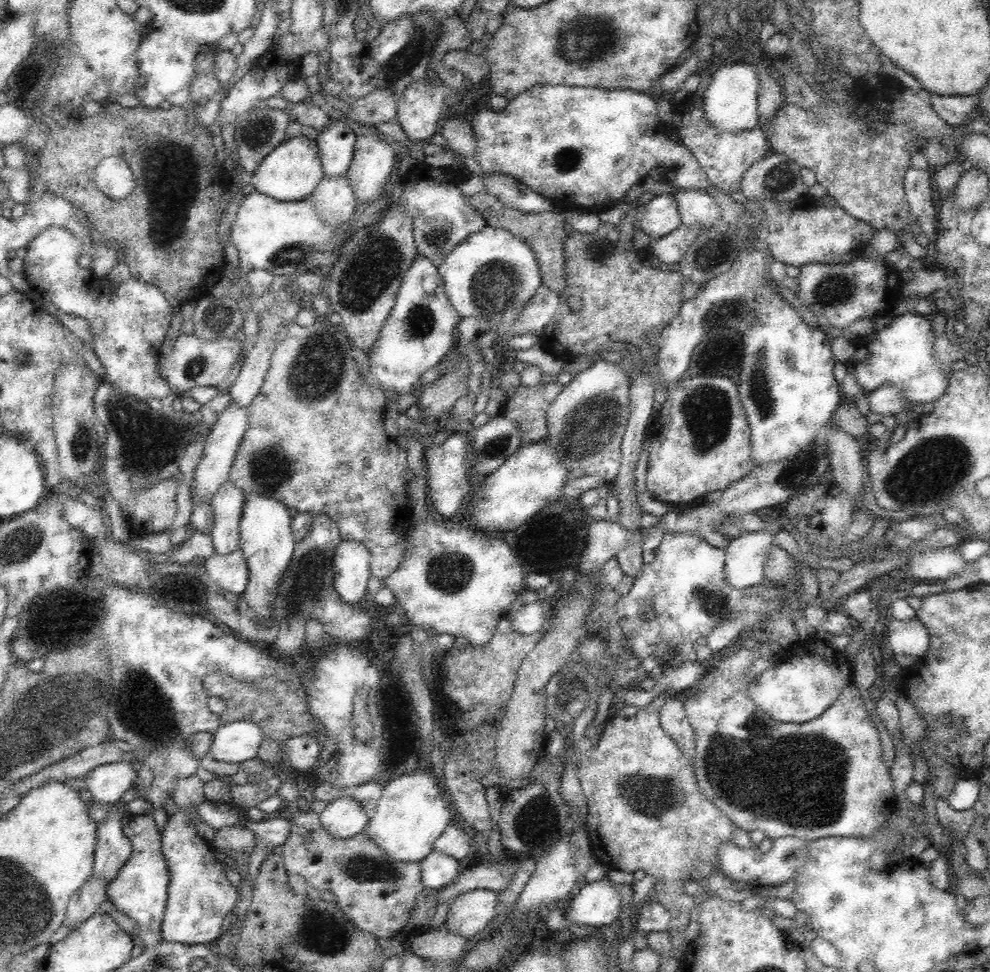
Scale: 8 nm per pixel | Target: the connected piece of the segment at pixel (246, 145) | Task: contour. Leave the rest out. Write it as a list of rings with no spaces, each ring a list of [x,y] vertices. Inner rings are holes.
[[[263,107],[246,113],[234,125],[235,145],[239,164],[253,174],[260,162],[286,141],[286,126],[290,122],[284,109]]]

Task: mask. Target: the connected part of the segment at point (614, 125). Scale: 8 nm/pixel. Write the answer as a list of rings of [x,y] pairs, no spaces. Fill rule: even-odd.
[[[537,85],[532,86],[532,89],[520,92],[512,100],[510,100],[506,107],[501,111],[494,111],[482,109],[478,111],[472,120],[474,136],[476,138],[477,150],[475,160],[477,166],[481,166],[481,170],[486,174],[492,172],[501,172],[502,174],[509,174],[520,180],[534,192],[538,192],[542,196],[551,199],[557,209],[570,208],[572,206],[582,207],[588,209],[590,212],[600,213],[606,209],[607,206],[613,207],[616,204],[623,204],[626,192],[634,186],[634,184],[642,181],[648,176],[648,172],[657,166],[664,170],[664,180],[675,186],[676,189],[684,190],[703,190],[707,192],[710,188],[710,181],[706,176],[704,170],[701,169],[699,162],[692,155],[692,152],[682,145],[681,142],[676,142],[668,136],[668,130],[656,129],[660,126],[660,119],[656,112],[657,102],[654,99],[652,92],[640,92],[632,90],[605,90],[599,87],[586,86],[568,86],[568,85]]]

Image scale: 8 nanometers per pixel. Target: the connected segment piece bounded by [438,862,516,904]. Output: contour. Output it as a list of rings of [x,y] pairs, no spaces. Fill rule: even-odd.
[[[484,862],[480,866],[472,866],[467,868],[462,873],[458,874],[456,878],[440,890],[440,900],[438,904],[443,902],[450,902],[454,900],[454,896],[474,890],[486,889],[498,894],[502,892],[515,875],[516,866],[510,864],[490,864]]]

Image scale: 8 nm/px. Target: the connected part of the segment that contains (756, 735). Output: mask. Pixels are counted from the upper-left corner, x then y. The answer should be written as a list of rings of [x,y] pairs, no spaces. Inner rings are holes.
[[[790,595],[788,600],[782,600],[782,608],[764,618],[764,640],[756,642],[751,649],[742,646],[735,650],[732,656],[721,660],[712,684],[683,702],[686,719],[695,734],[696,754],[692,760],[695,778],[704,797],[714,803],[722,814],[727,815],[734,826],[746,832],[761,830],[766,838],[773,841],[785,836],[796,836],[807,843],[826,837],[878,837],[878,846],[868,858],[868,867],[874,871],[882,871],[889,864],[890,851],[882,845],[879,836],[890,814],[896,810],[898,799],[894,792],[890,768],[884,761],[881,736],[870,719],[871,713],[866,711],[858,687],[851,683],[846,685],[842,694],[820,717],[802,724],[775,721],[770,715],[757,709],[746,693],[748,683],[744,681],[744,676],[751,663],[760,657],[774,657],[770,643],[778,642],[786,647],[799,642],[791,615],[790,604],[794,596]]]

